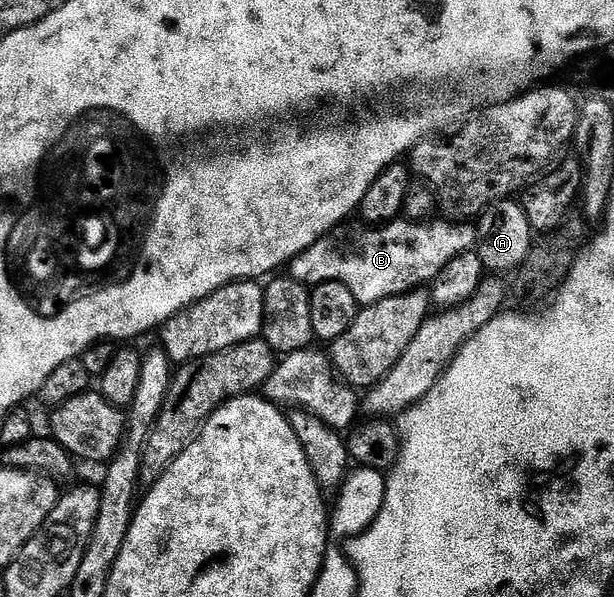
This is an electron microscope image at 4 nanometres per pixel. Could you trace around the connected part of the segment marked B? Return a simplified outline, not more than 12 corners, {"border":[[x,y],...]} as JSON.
{"border":[[395,221],[335,229],[290,260],[303,285],[360,305],[429,284],[473,226]]}

